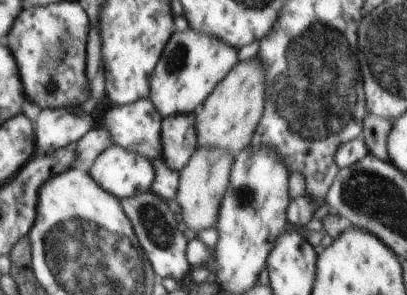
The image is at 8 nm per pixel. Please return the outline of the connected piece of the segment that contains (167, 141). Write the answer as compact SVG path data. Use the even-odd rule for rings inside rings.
M196 113L163 118L161 124L162 160L173 171L182 170L199 147L196 120Z

